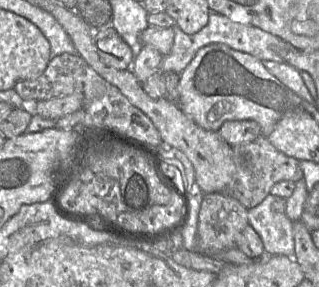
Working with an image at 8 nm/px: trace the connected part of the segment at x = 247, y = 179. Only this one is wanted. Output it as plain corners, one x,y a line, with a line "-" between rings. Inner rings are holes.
263,135
259,136
252,142
241,143
232,146
233,161
236,167
236,172
232,181
227,185
225,191
215,192
227,194
238,200
247,210
260,204
269,194
271,188
280,181
297,182
303,178
303,171
300,165
300,160
290,157
276,149
267,138

